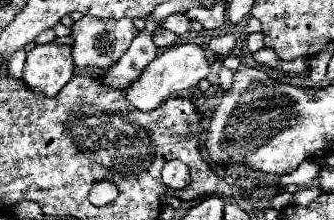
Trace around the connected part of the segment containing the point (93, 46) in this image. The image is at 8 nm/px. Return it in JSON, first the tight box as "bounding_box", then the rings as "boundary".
{"bounding_box":[71,16,139,70],"boundary":[[[83,16],[71,26],[71,38],[73,38],[73,62],[79,68],[91,68],[91,70],[107,70],[113,66],[121,54],[131,46],[131,40],[139,34],[139,30],[133,26],[131,18],[121,20],[101,20],[93,16]]]}

